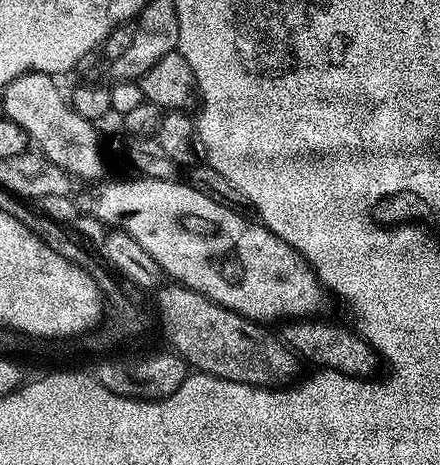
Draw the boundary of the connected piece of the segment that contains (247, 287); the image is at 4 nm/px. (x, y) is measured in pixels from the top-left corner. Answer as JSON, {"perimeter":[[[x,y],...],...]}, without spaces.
{"perimeter":[[[134,176],[128,182],[110,182],[95,196],[92,213],[108,228],[120,227],[128,232],[160,264],[167,279],[174,278],[170,280],[253,322],[306,320],[317,315],[314,313],[322,306],[324,287],[301,252],[280,240],[268,227],[249,222],[246,214],[237,214],[224,204],[216,204],[216,200],[185,181]]]}

